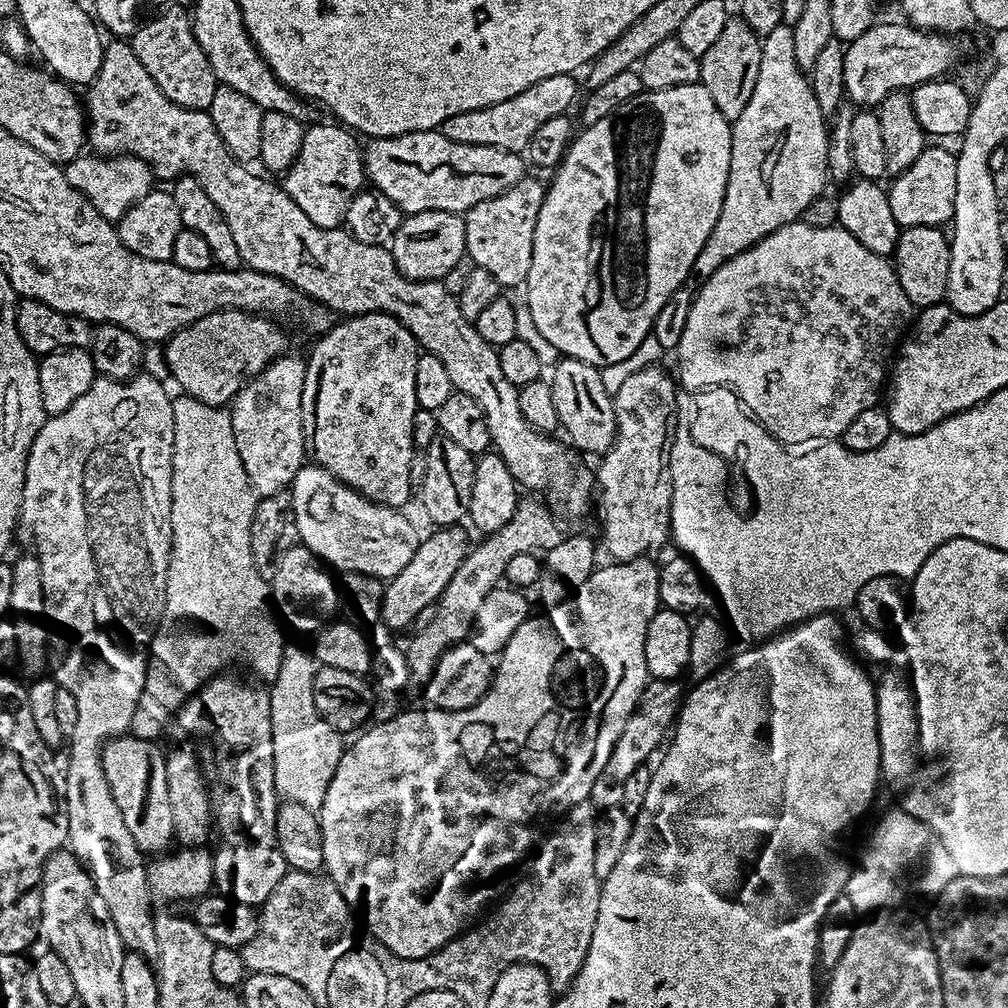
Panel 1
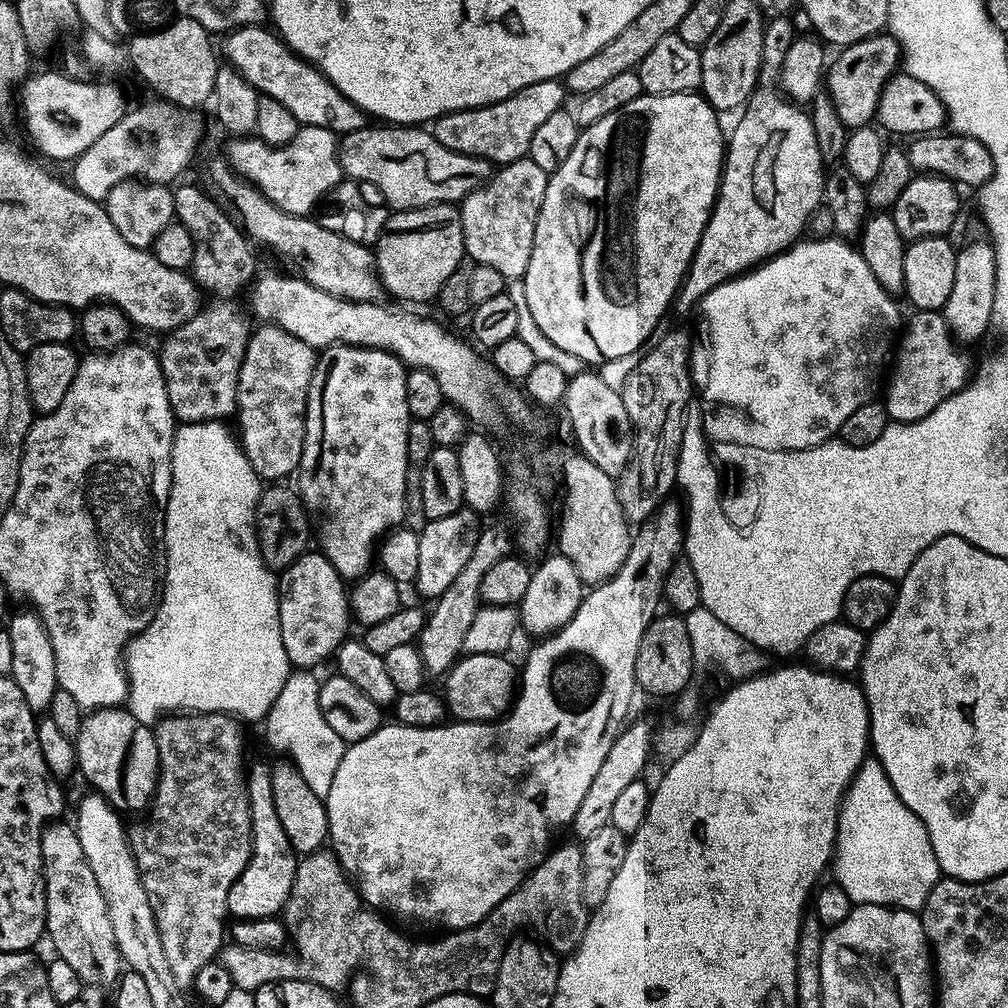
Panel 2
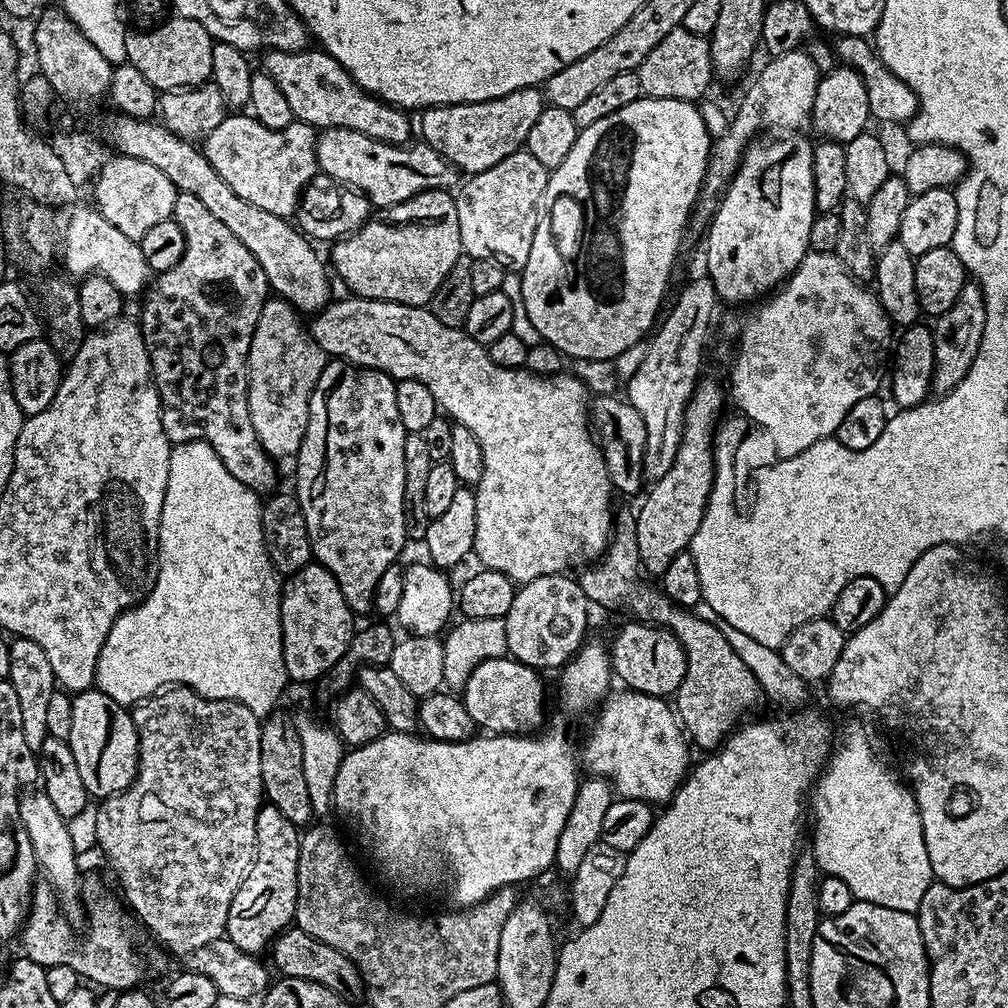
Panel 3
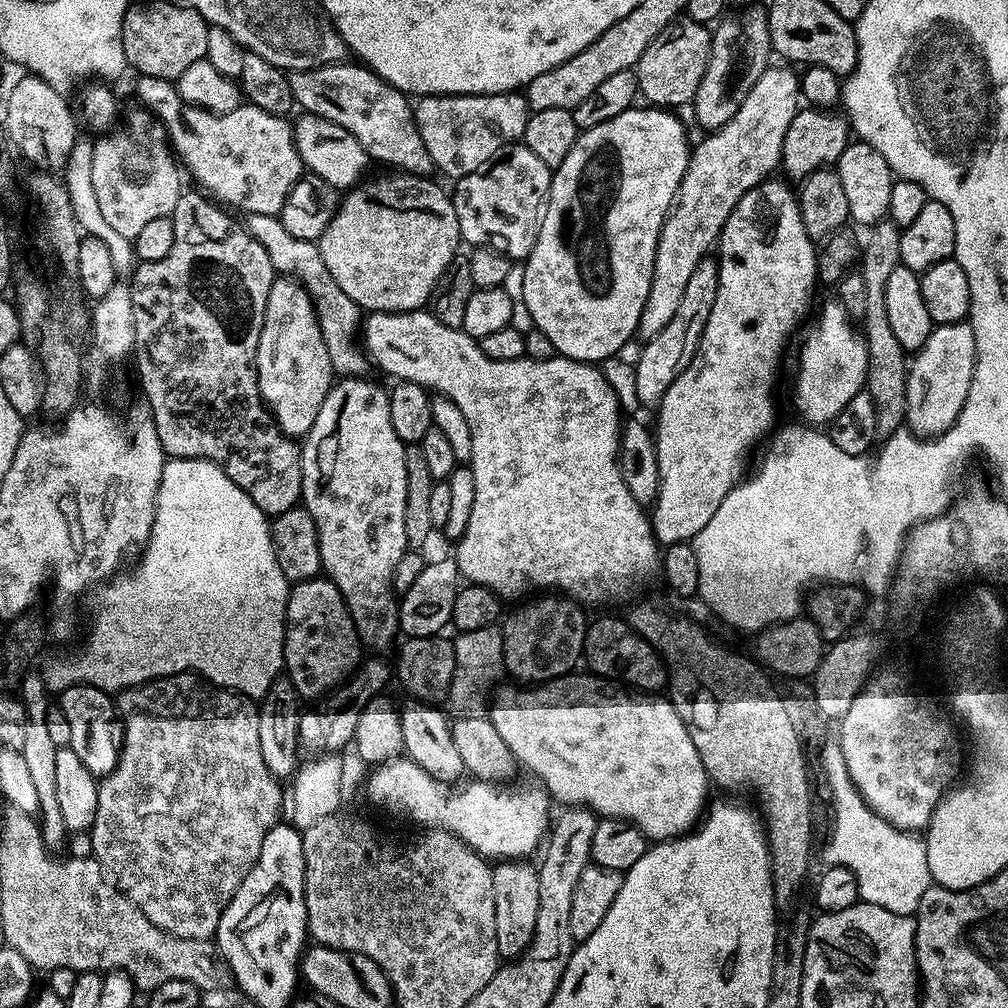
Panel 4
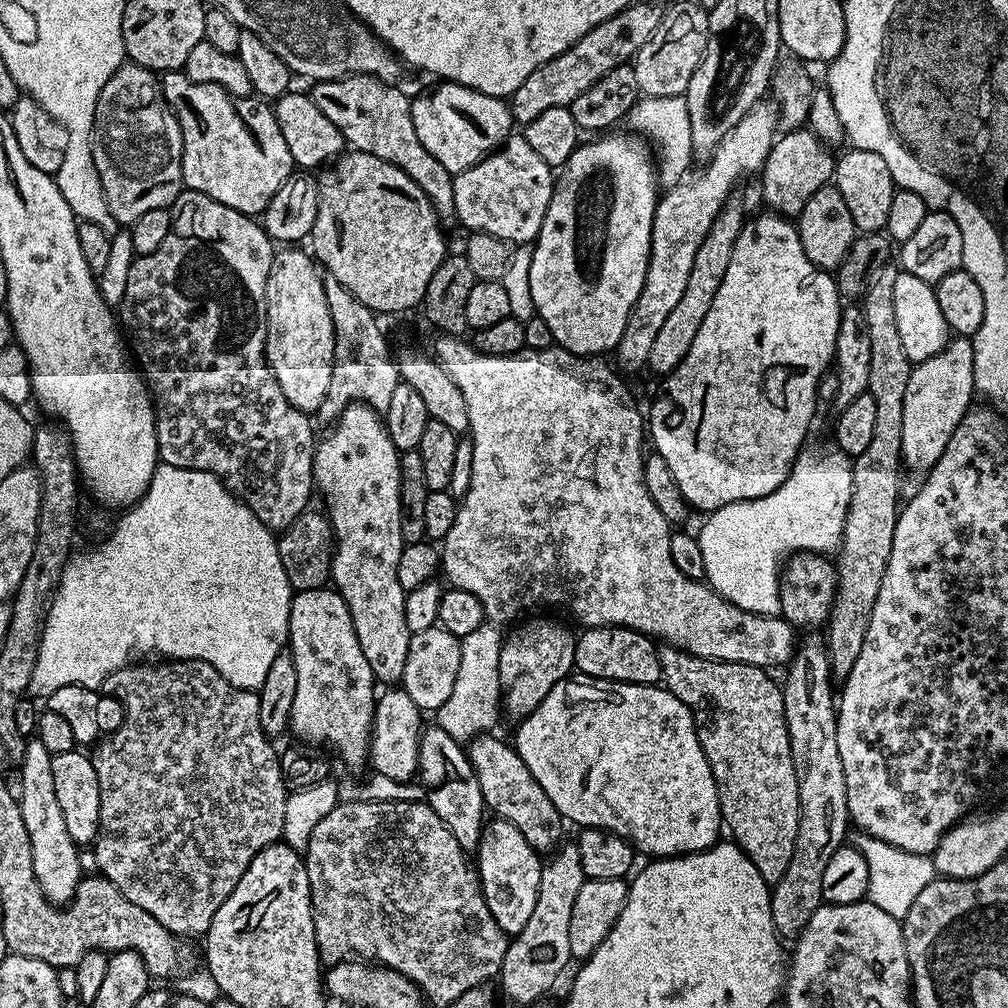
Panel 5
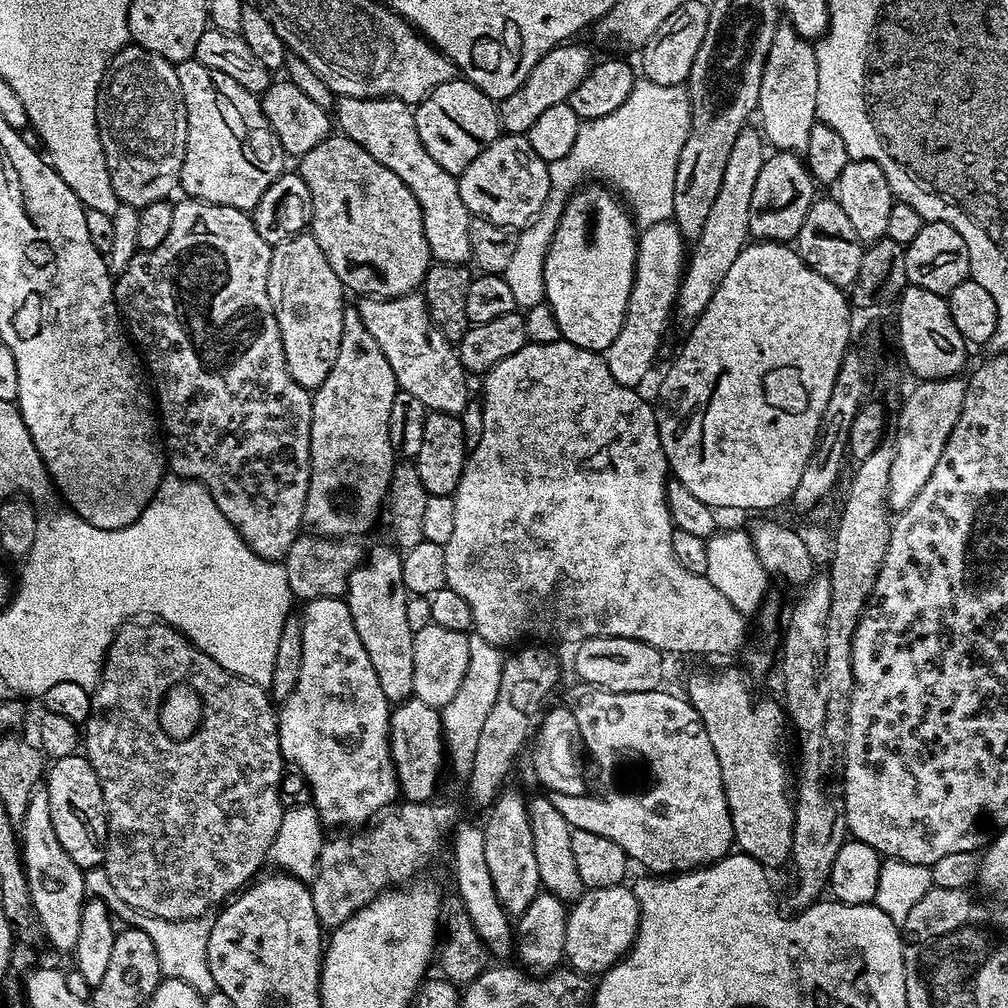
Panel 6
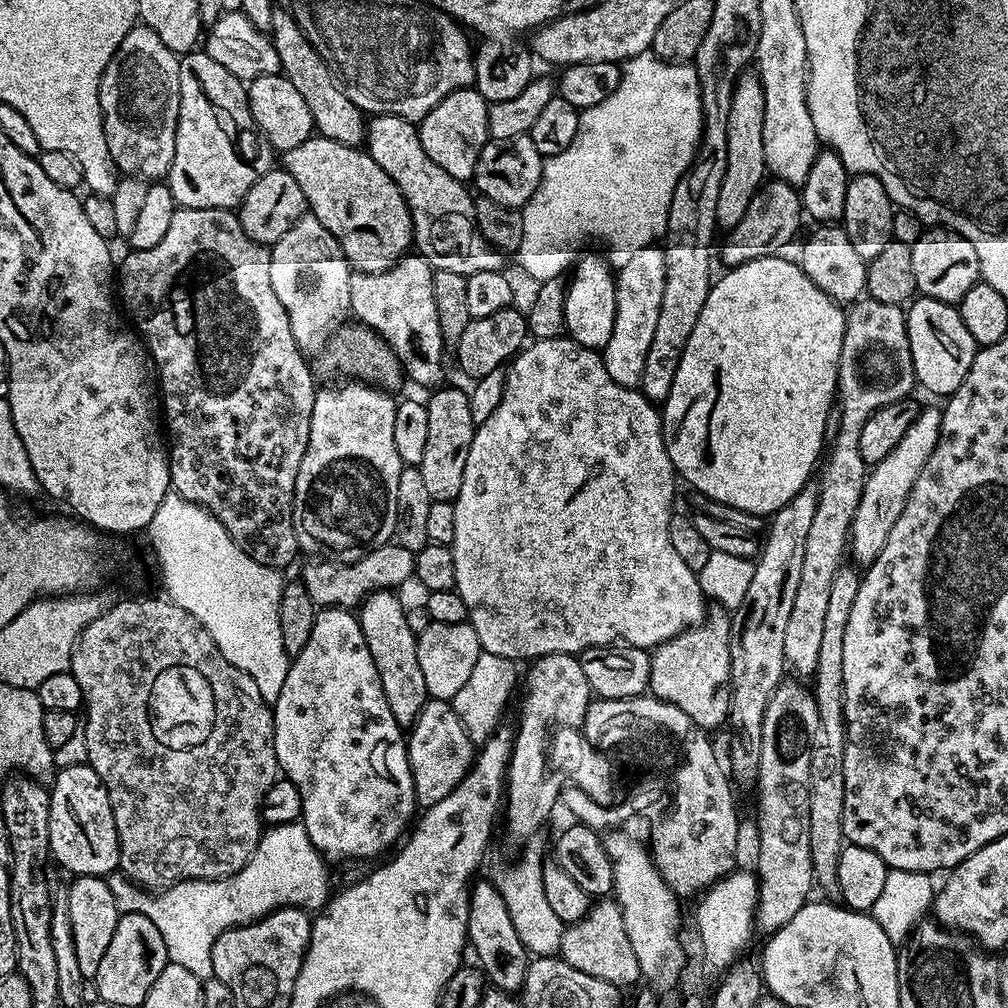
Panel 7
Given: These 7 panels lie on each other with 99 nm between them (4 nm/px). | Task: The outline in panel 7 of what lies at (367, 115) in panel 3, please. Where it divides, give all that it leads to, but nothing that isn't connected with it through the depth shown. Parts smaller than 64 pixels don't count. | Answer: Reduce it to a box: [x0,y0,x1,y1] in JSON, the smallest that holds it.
[366,114,506,276]

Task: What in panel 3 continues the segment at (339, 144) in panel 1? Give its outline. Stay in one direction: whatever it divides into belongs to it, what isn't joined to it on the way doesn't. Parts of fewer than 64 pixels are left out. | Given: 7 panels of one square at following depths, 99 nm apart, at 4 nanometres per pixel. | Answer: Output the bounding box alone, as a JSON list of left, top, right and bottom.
[202,114,318,218]

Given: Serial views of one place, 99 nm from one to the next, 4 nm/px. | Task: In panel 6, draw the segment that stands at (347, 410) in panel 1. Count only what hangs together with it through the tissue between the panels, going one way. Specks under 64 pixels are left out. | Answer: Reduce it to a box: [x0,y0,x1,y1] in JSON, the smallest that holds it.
[346,544,414,705]

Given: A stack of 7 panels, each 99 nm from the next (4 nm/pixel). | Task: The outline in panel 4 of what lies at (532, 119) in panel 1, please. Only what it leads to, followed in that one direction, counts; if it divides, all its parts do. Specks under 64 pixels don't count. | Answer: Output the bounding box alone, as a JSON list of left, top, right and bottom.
[414,91,530,178]

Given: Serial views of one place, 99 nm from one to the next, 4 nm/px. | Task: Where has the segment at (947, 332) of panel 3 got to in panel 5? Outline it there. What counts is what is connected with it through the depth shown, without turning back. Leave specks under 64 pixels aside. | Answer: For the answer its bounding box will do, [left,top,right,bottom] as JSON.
[902,338,976,470]

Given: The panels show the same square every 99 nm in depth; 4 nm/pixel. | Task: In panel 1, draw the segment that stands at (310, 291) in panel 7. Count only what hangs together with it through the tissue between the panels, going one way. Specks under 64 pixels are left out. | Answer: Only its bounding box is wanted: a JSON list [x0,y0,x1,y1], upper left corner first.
[230,355,307,497]

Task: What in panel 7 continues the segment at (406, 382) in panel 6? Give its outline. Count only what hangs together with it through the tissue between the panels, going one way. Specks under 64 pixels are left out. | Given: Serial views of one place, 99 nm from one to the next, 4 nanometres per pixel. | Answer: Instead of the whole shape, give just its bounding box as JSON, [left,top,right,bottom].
[350,254,446,390]

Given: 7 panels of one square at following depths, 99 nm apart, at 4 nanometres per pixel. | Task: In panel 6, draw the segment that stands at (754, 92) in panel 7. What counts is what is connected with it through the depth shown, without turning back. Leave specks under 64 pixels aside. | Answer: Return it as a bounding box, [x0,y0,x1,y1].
[674,126,766,322]

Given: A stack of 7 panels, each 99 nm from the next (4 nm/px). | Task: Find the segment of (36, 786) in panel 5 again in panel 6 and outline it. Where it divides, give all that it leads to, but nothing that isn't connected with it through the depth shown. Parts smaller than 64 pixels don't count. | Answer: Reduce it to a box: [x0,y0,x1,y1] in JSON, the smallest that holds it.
[18,790,86,953]

